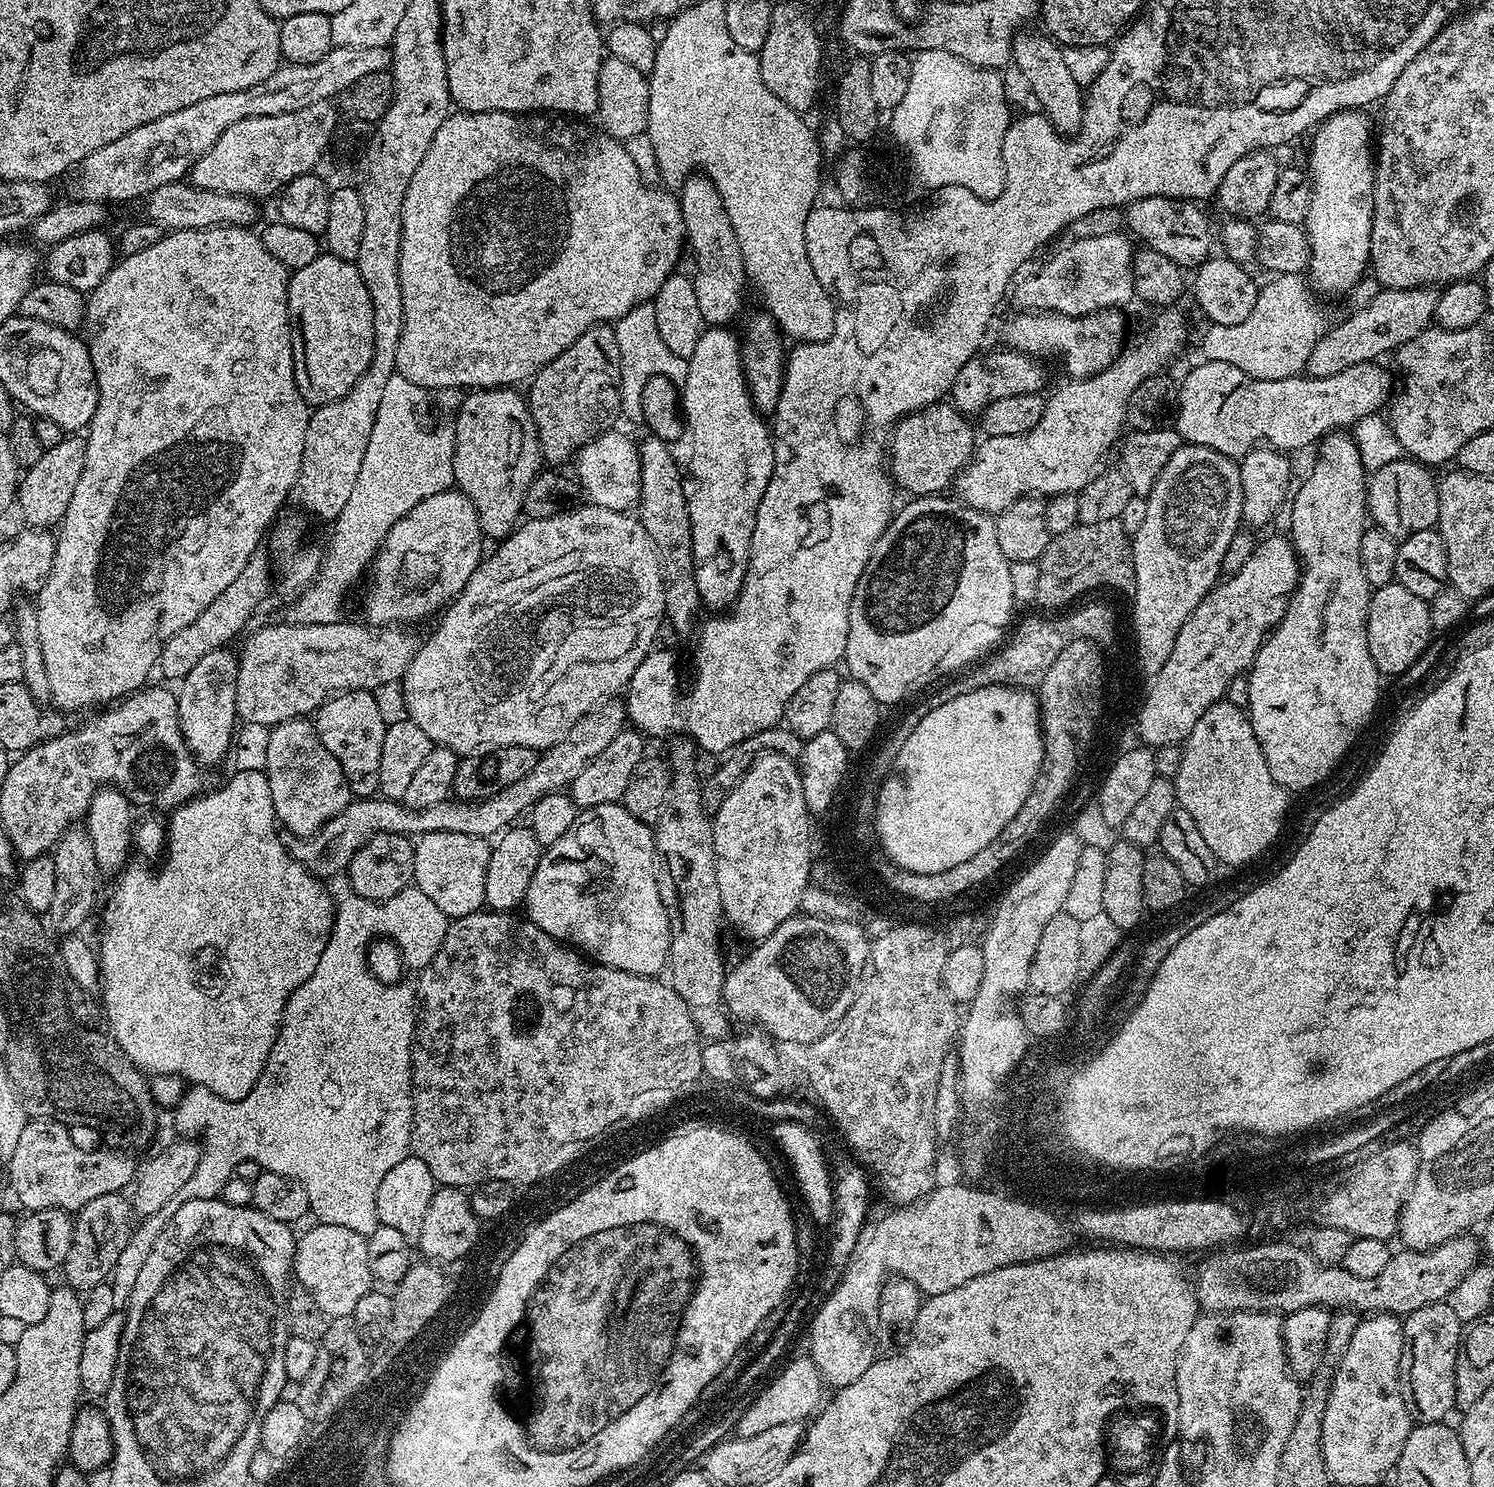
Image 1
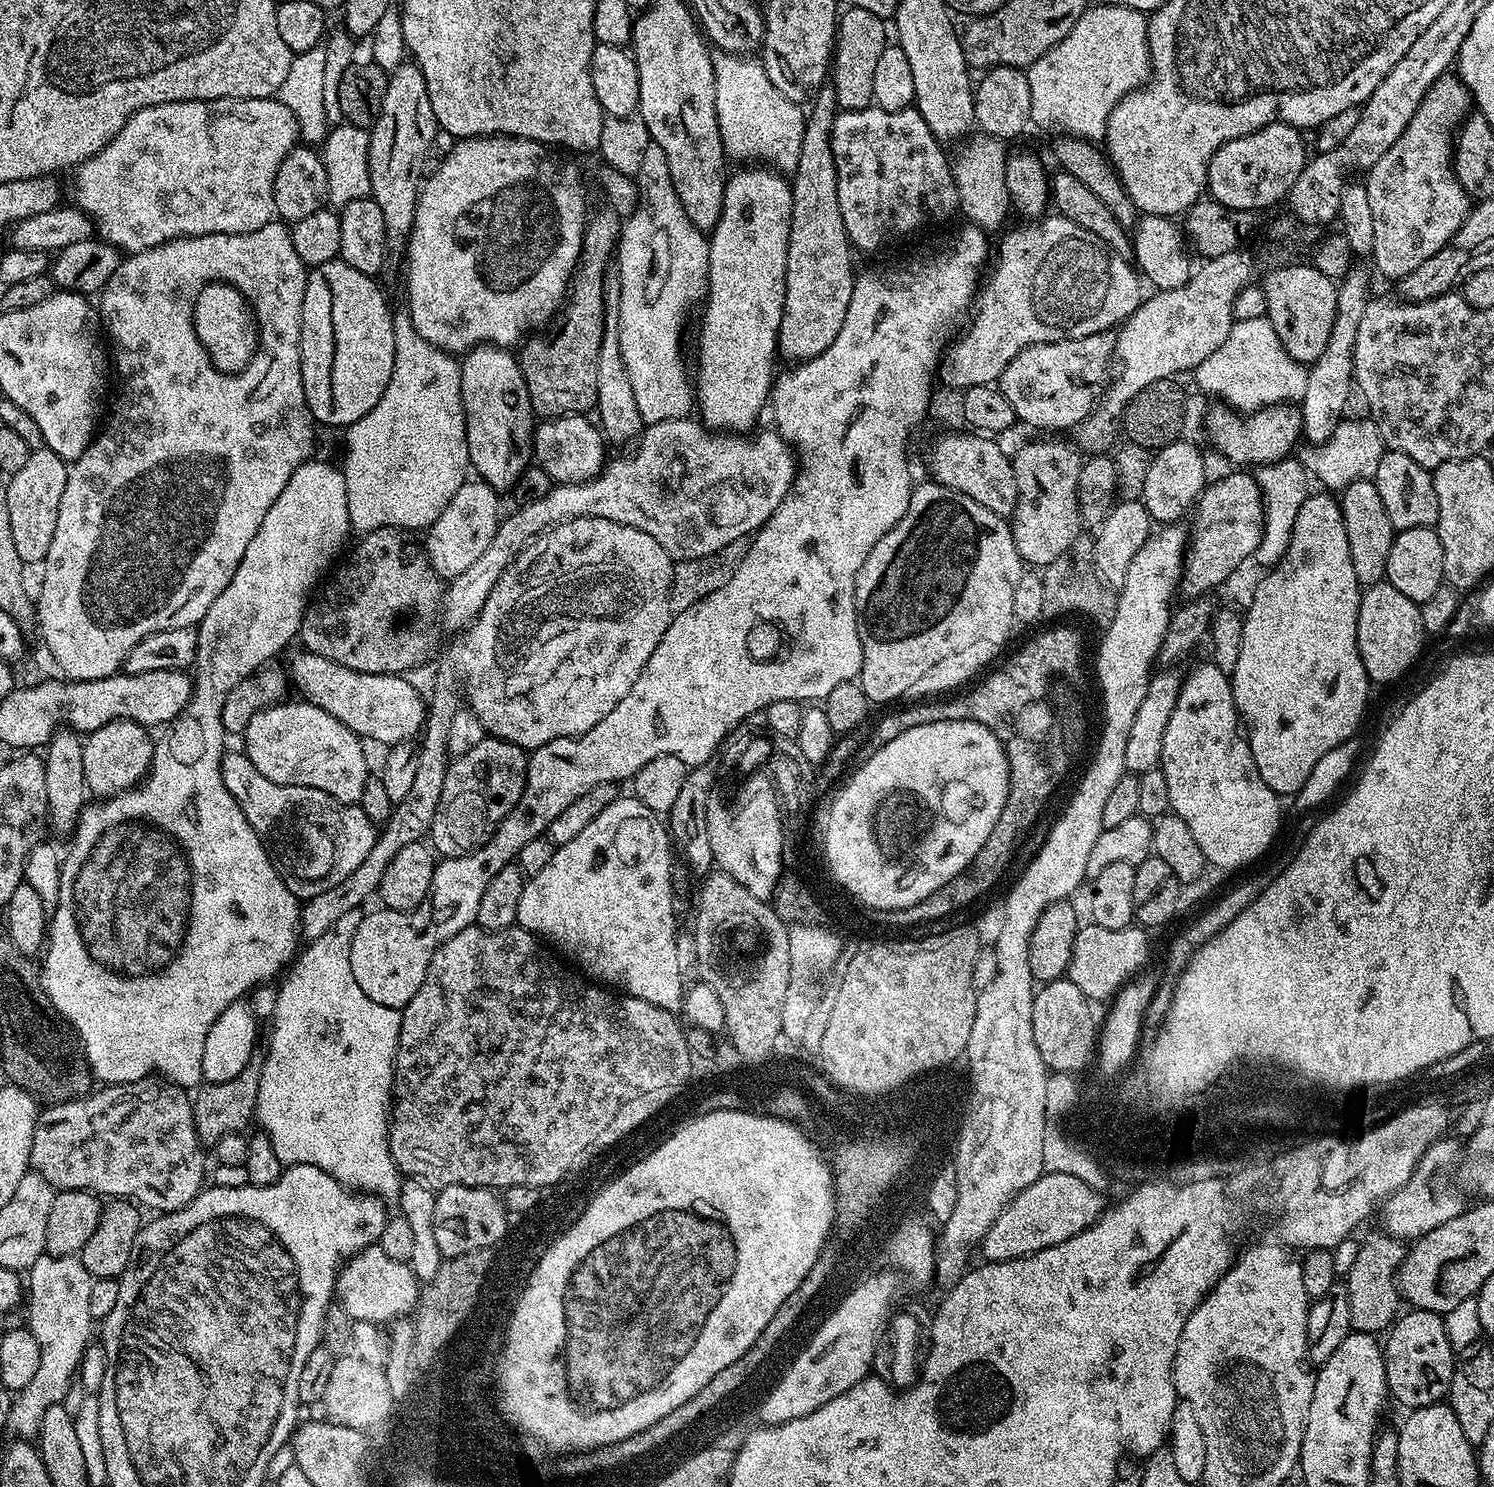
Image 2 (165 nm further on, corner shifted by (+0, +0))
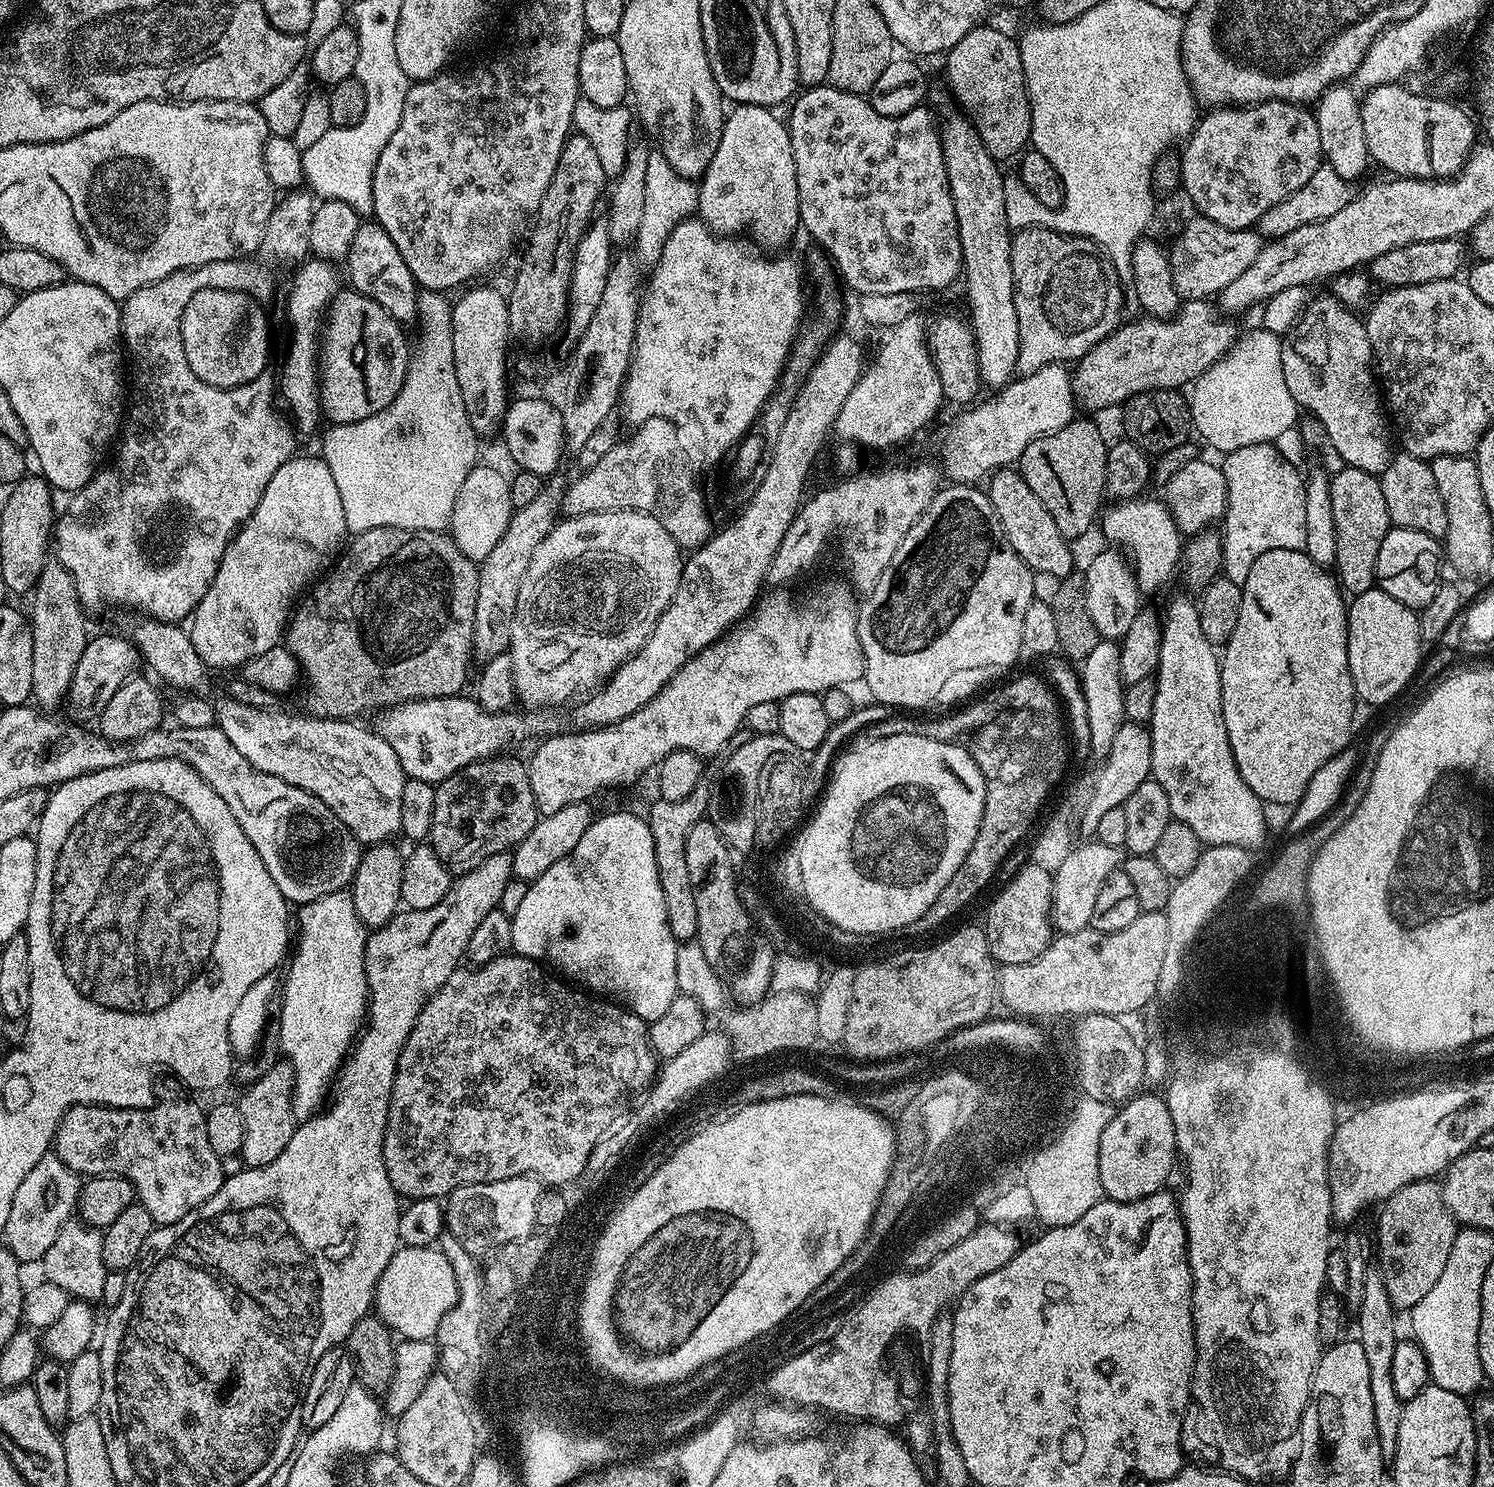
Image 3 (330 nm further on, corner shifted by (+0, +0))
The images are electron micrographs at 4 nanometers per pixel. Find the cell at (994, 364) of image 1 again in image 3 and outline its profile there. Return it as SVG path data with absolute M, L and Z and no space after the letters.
M1186 300L1171 319L1143 318L1121 323L1105 340L1098 342L1075 361L1072 372L1072 392L1076 403L1084 408L1112 408L1123 405L1131 396L1149 392L1152 388L1183 389L1197 380L1204 371L1214 366L1232 348L1238 331L1208 300Z

